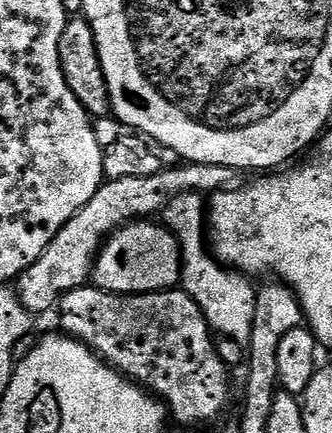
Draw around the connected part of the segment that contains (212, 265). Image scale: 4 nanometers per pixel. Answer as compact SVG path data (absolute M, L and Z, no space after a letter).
M184 193L165 205L162 222L180 244L183 291L198 302L213 333L241 346L252 339L252 327L256 322L256 298L258 288L243 272L237 272L216 259L206 239L206 200L201 193Z

